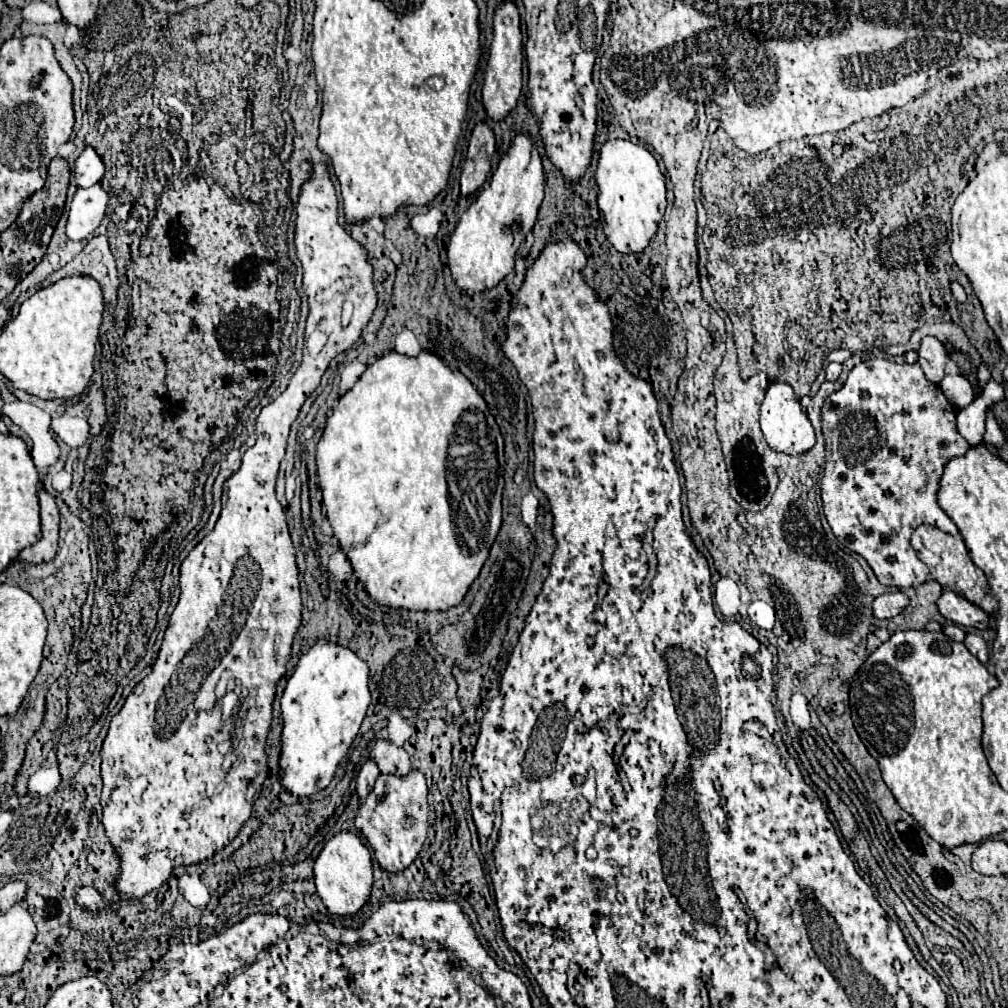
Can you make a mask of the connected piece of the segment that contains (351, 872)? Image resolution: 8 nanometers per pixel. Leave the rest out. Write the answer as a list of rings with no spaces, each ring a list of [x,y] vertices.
[[[351,832],[335,834],[315,862],[315,886],[321,902],[331,914],[355,916],[369,900],[373,888],[373,866],[369,848]]]

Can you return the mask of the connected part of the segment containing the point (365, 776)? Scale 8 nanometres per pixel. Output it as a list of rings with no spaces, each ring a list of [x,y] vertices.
[[[367,760],[357,774],[357,794],[359,794],[361,800],[365,800],[369,796],[369,792],[373,790],[373,784],[375,784],[377,776],[379,776],[377,764],[373,760]]]

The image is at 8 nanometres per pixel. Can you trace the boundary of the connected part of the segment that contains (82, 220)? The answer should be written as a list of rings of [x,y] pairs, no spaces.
[[[97,182],[91,188],[79,188],[69,210],[67,220],[67,238],[83,240],[101,224],[107,210],[109,194]]]

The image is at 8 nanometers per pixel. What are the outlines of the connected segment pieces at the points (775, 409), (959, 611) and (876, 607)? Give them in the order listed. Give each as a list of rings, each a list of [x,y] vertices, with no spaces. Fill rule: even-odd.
[[[771,380],[765,392],[765,398],[761,402],[761,430],[765,434],[767,444],[783,454],[803,454],[815,444],[815,430],[807,418],[807,414],[801,410],[799,400],[793,394],[793,388],[785,382]]]
[[[951,590],[941,592],[941,596],[937,600],[937,608],[947,620],[951,620],[957,626],[973,626],[977,630],[987,628],[989,616],[979,606],[975,606],[973,602],[969,602],[967,598],[963,598]]]
[[[891,592],[891,594],[883,594],[873,602],[873,616],[881,618],[881,620],[889,620],[895,618],[899,612],[903,612],[903,608],[909,604],[907,594],[903,592]]]

